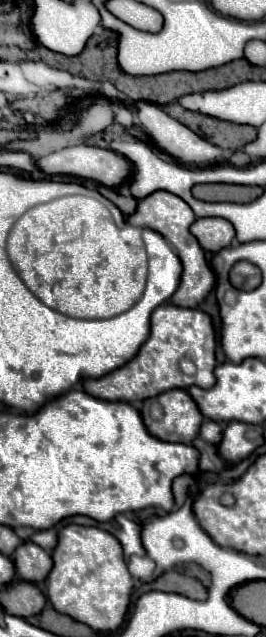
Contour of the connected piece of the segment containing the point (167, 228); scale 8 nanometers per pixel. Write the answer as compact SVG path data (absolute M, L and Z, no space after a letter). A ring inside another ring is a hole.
M157 191L157 193L151 193L149 197L141 199L137 205L137 211L131 217L127 217L127 221L135 227L149 227L149 229L161 233L177 249L177 255L183 263L183 275L181 275L181 283L179 283L177 291L173 293L171 301L175 305L185 305L185 307L197 307L215 285L215 275L205 261L205 253L203 253L199 241L189 231L189 227L193 225L195 219L197 217L195 217L193 209L185 201L181 201L181 197L177 197L169 191Z

